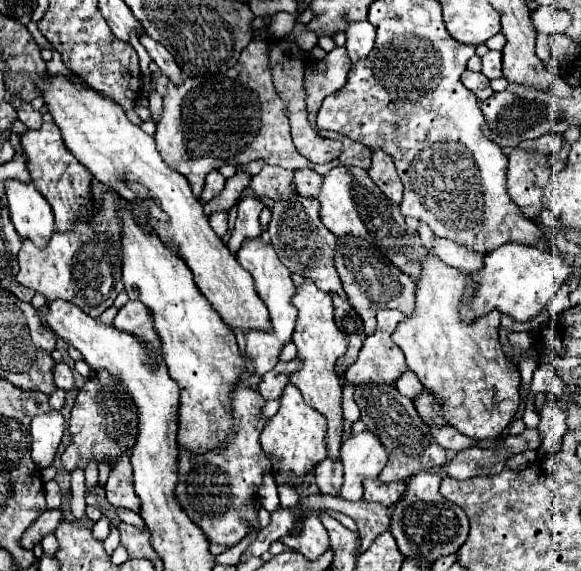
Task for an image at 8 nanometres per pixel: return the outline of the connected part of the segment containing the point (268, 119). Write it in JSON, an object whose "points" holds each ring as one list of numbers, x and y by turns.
{"points":[[252,39,242,49,238,63,230,71,226,71,222,79,188,77,180,85,168,81,154,139,164,161,188,179,196,197,200,195,210,171,222,165,242,167,256,159,284,169,310,167,320,175,330,171,334,165,356,165,362,169,370,167,370,149,334,131,332,139,342,141,342,152,338,159,326,165,318,165,298,153,288,131,286,101,282,101,272,81,268,41,256,39]]}

